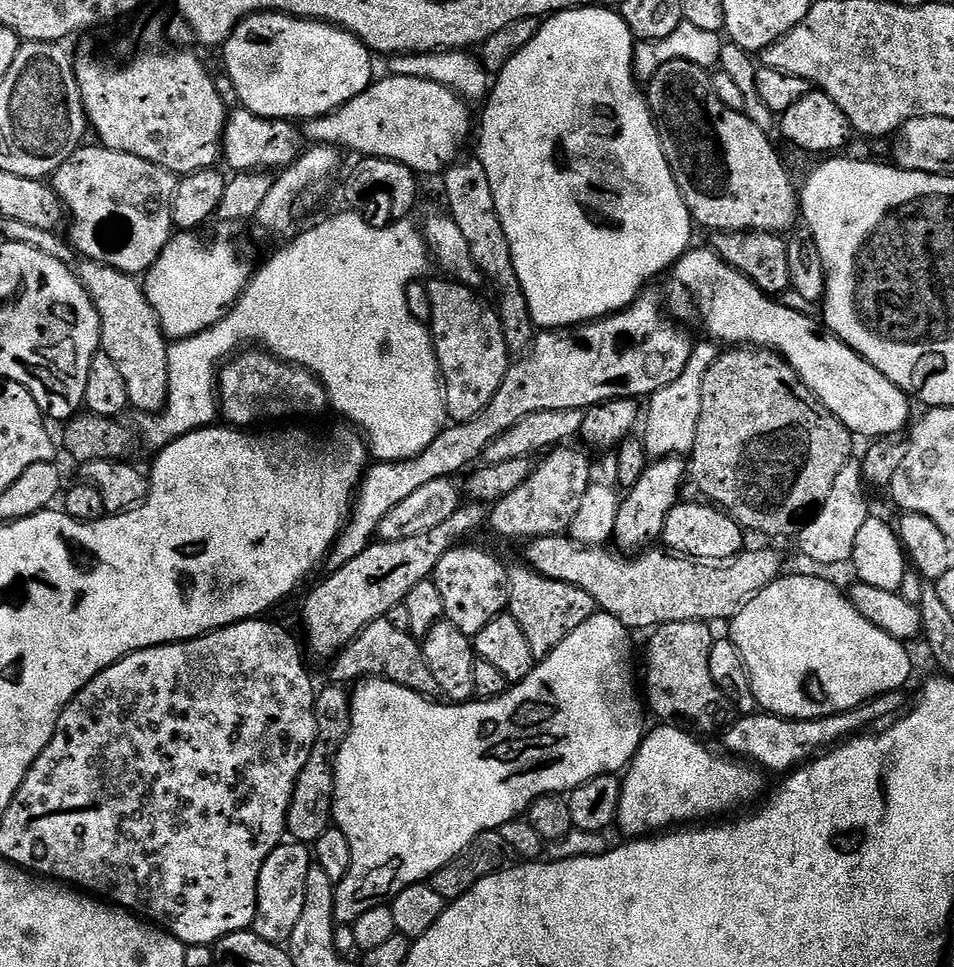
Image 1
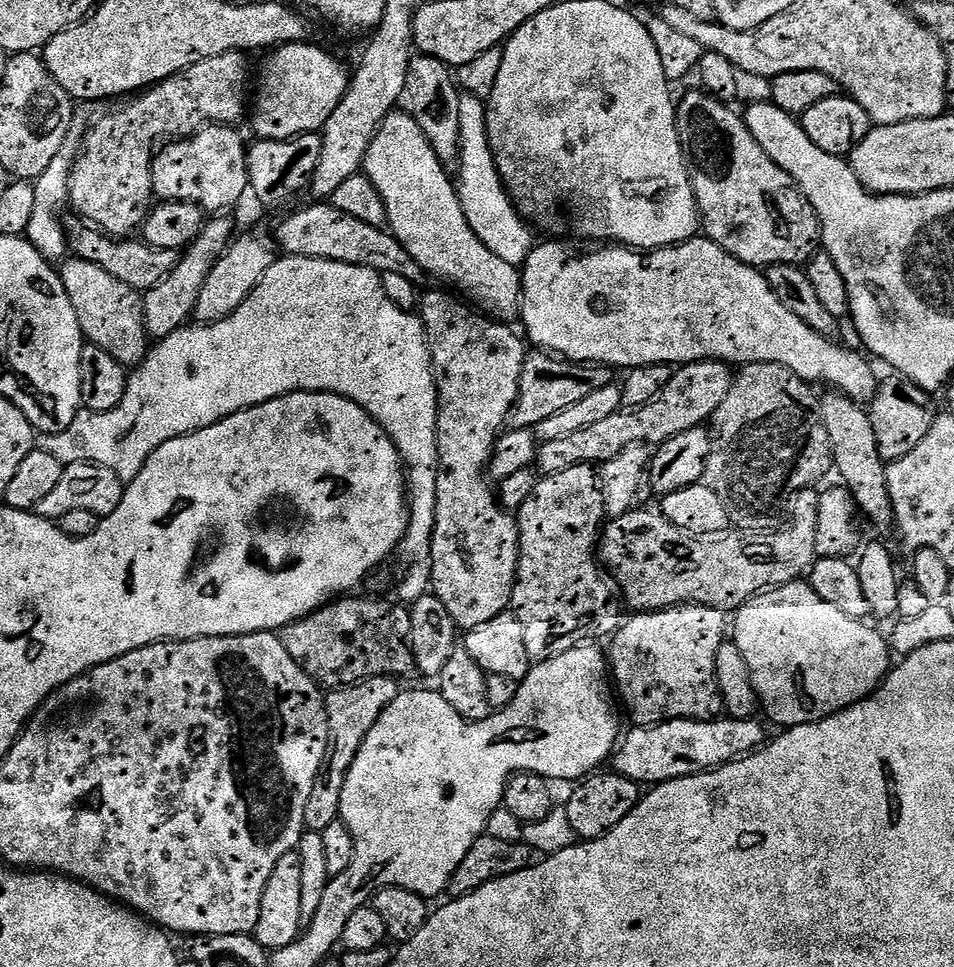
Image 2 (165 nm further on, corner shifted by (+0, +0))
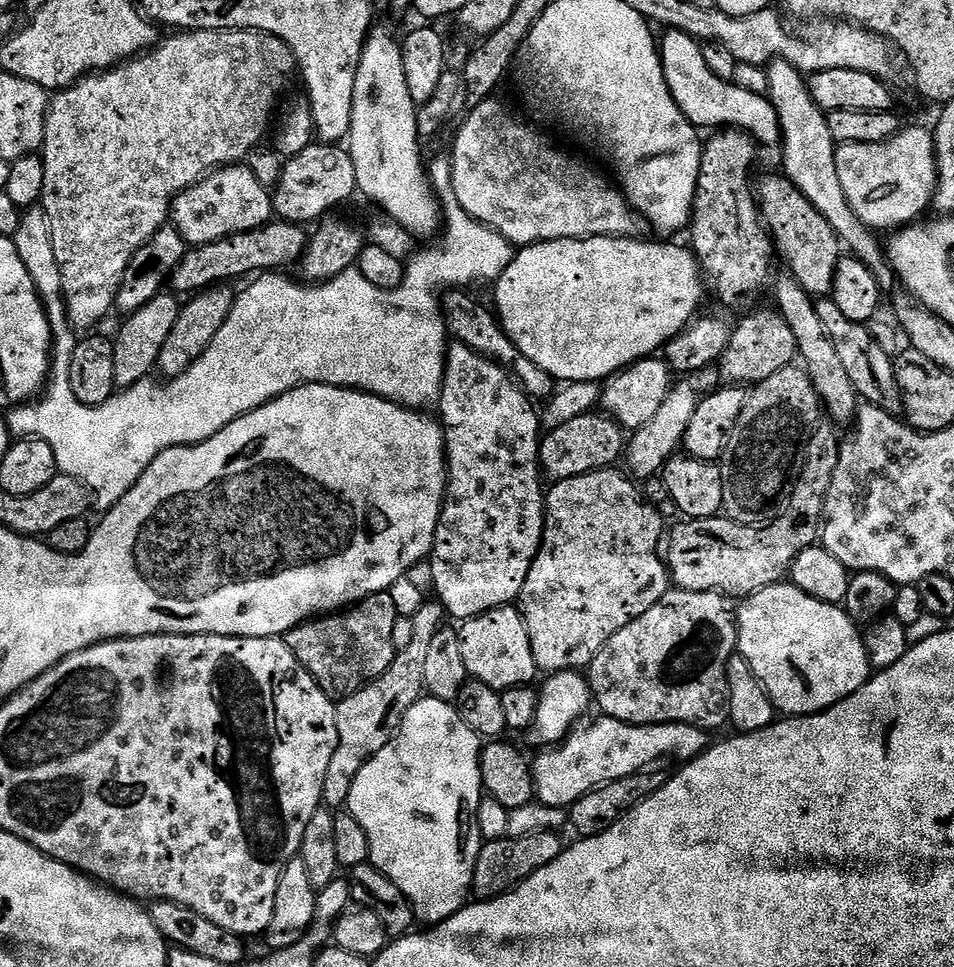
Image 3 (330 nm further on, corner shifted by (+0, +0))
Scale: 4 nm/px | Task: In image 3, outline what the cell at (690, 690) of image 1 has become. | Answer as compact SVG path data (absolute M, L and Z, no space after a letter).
M673 587L658 602L654 602L654 606L650 606L650 610L646 610L646 614L642 614L642 618L634 618L634 622L630 622L630 626L622 626L622 630L618 630L618 634L614 634L614 638L610 638L610 642L606 642L606 646L602 646L602 650L598 650L598 654L588 665L586 679L589 688L592 689L595 707L600 707L599 711L603 715L618 718L627 724L693 724L695 728L705 730L720 728L723 724L727 725L729 719L726 666L738 648L738 616L734 611L734 604L733 608L732 604L733 601L722 592L695 592Z

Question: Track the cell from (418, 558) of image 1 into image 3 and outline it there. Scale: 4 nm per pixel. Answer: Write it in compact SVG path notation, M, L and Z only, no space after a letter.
M593 410L582 414L582 418L574 418L565 422L563 426L551 429L540 441L540 470L549 481L578 478L582 474L597 472L603 468L613 467L616 459L623 457L626 452L626 432L617 420L600 410Z

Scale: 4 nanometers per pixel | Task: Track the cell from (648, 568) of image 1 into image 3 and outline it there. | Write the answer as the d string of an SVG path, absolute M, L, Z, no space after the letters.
M821 422L816 425L816 429L812 432L810 442L804 451L804 468L800 472L800 477L796 483L796 489L792 492L792 499L788 501L783 512L776 517L774 522L769 522L763 526L749 526L746 524L739 524L737 520L729 520L723 515L712 516L708 520L688 520L687 522L680 522L676 529L671 529L670 535L666 540L666 548L668 544L668 556L666 552L666 563L670 573L670 580L673 585L682 590L694 590L695 592L722 592L729 598L747 598L753 596L756 592L762 591L763 588L768 588L772 584L779 584L792 571L792 563L798 554L802 554L802 550L813 547L817 543L822 527L822 517L825 515L828 503L826 502L826 494L830 494L830 482L834 478L834 470L838 466L838 454L840 453L840 445L842 443L842 436L839 436L837 425L831 422Z

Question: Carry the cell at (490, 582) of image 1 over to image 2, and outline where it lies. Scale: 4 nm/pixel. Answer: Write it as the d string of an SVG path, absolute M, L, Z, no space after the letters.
M428 292L425 296L423 293L418 304L418 315L424 322L428 334L428 349L432 352L432 373L436 375L438 494L436 525L432 535L430 592L438 598L438 602L442 602L442 606L446 606L457 629L467 630L483 626L490 622L490 618L498 618L498 614L509 611L512 591L516 585L520 557L517 517L500 505L486 473L492 463L492 451L496 449L496 442L505 431L508 417L516 405L526 347L524 348L525 341L519 331L493 320L491 316L485 316L475 307L461 302L455 295L452 296L447 296L444 292Z

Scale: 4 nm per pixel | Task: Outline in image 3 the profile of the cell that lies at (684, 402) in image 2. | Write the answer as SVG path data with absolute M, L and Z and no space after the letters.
M779 311L772 312L756 312L753 316L745 318L741 324L737 323L732 330L732 337L726 346L726 350L722 354L722 358L718 363L718 370L725 385L728 386L755 386L761 384L766 378L770 378L770 374L778 374L778 370L793 367L794 361L797 359L796 343L794 342L794 330L790 330L790 326L786 326L786 318L780 316Z

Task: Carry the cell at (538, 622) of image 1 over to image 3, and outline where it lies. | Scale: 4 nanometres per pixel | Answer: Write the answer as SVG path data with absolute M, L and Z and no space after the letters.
M615 467L603 468L597 472L582 474L578 478L557 480L547 489L544 498L544 537L538 554L530 566L530 574L526 574L526 582L522 586L518 601L520 617L524 619L524 625L530 634L530 650L534 654L536 667L541 673L551 674L587 669L598 654L598 650L602 650L602 646L606 646L606 642L610 642L610 638L614 638L614 634L618 634L618 630L622 630L622 626L630 626L630 622L634 622L634 618L642 618L642 614L646 614L646 610L650 610L650 606L654 606L654 602L658 602L670 591L670 573L667 563L662 559L661 553L660 556L656 553L656 547L659 544L661 547L666 536L666 528L664 532L666 520L660 515L657 508L648 504L643 491L637 486L635 488L631 484L633 481L623 471L621 471L622 473L616 471Z

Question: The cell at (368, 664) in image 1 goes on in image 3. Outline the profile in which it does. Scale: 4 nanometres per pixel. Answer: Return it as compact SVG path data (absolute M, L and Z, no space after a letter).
M391 591L379 592L366 597L359 604L351 605L319 618L309 618L299 628L286 633L288 649L298 658L298 662L314 678L314 682L324 693L333 698L343 698L354 694L366 684L378 679L396 661L398 649L394 646L394 622L398 615L396 600Z

